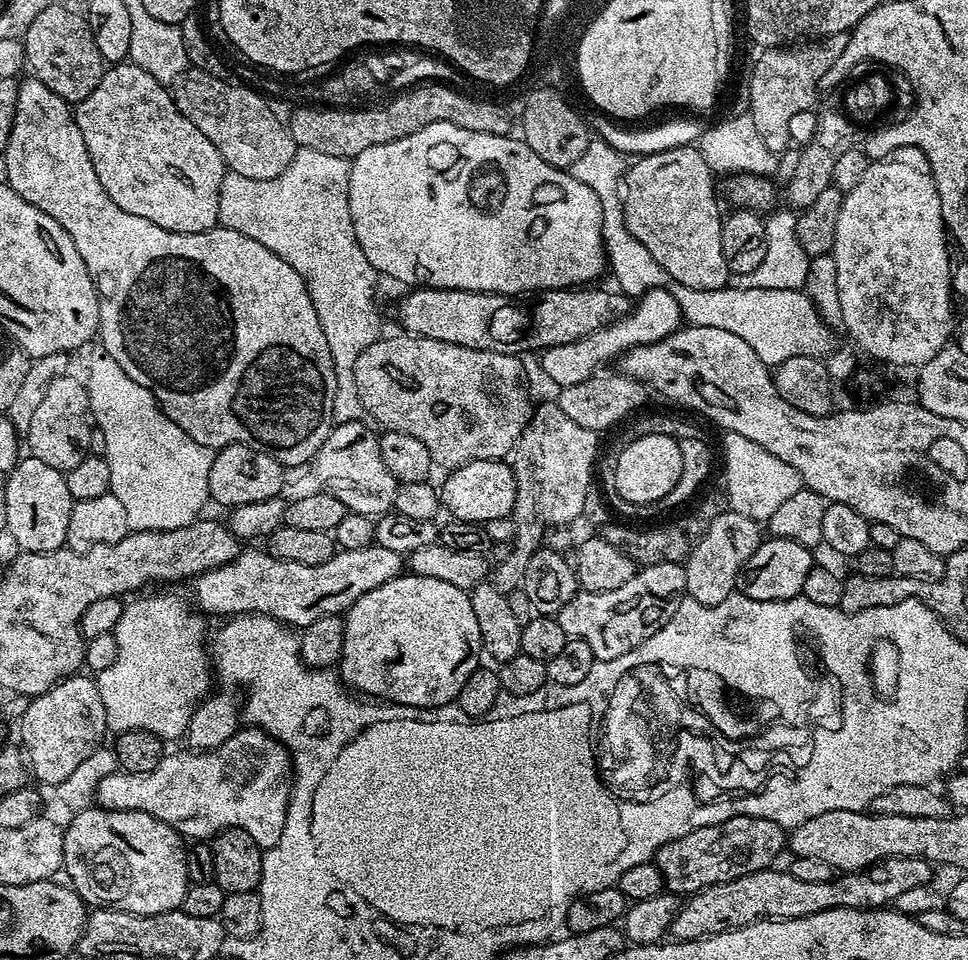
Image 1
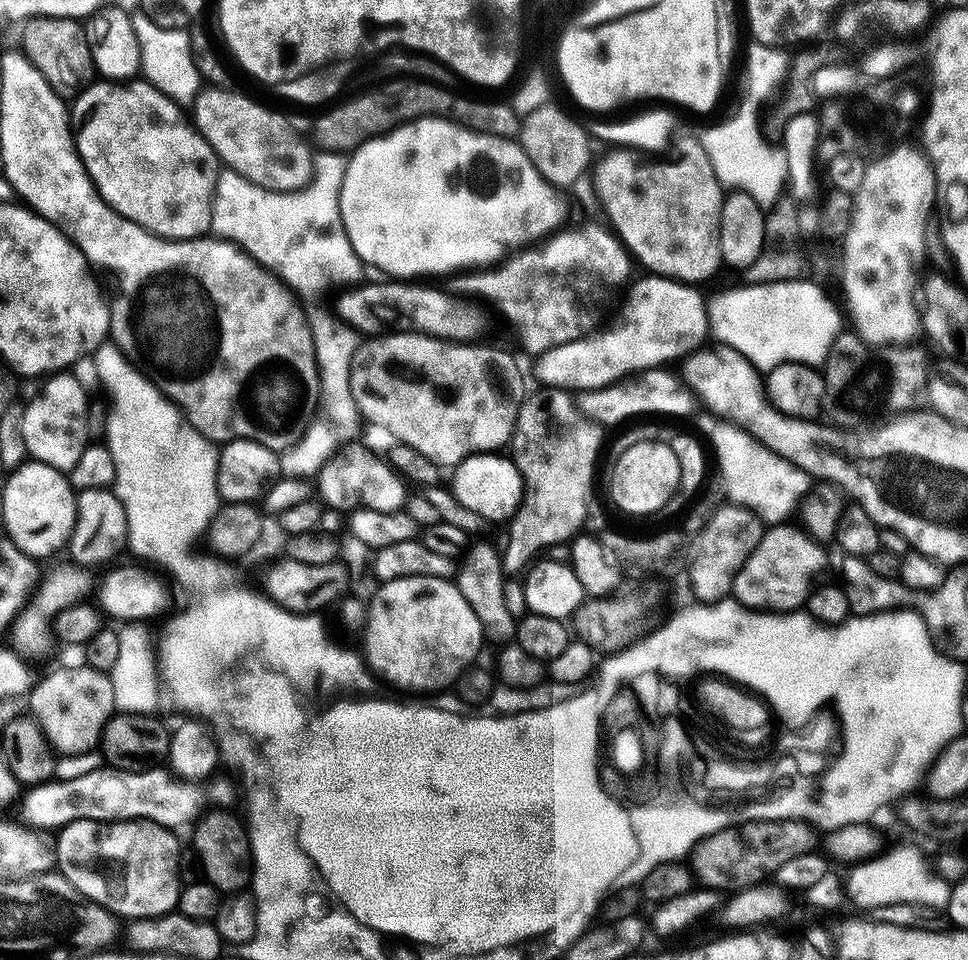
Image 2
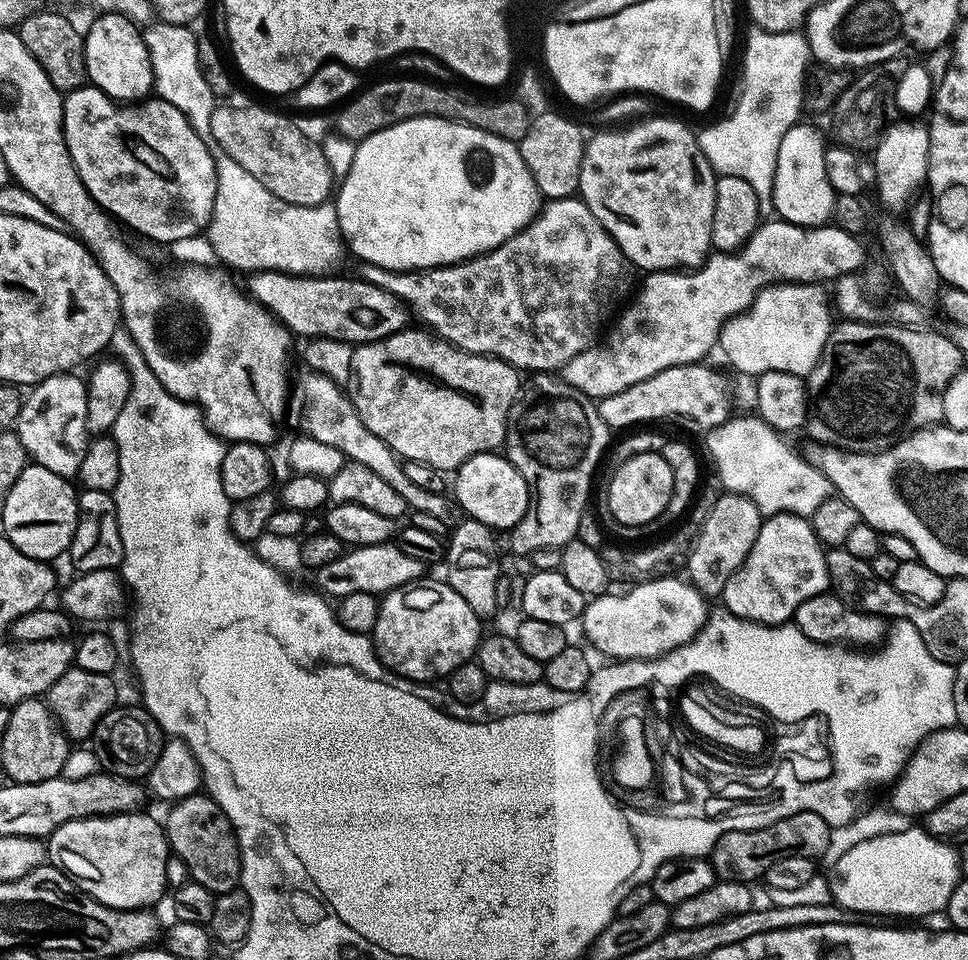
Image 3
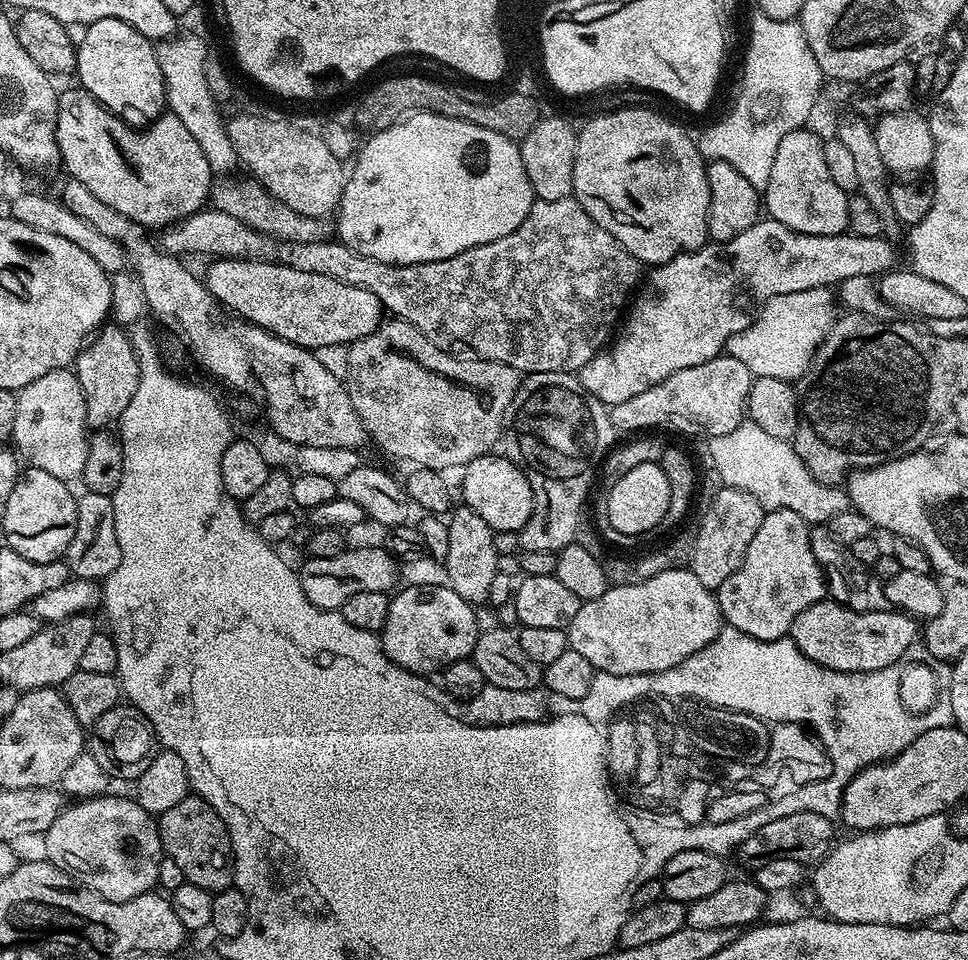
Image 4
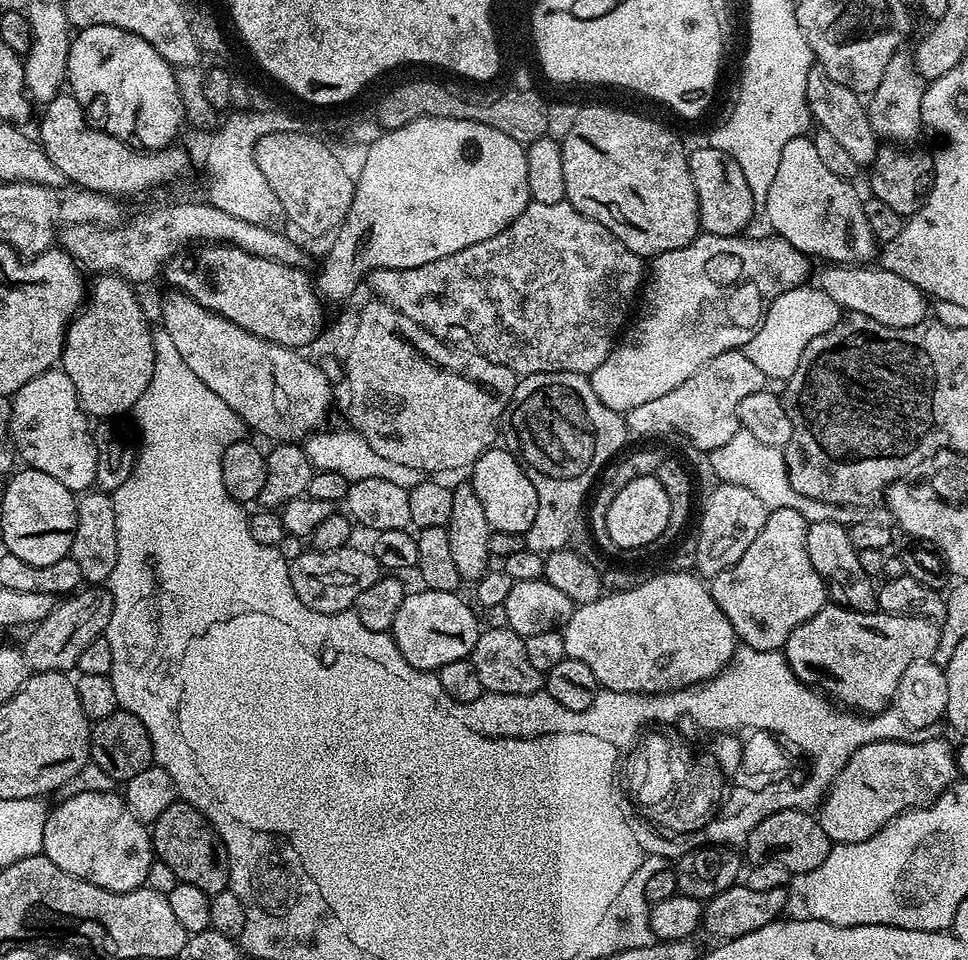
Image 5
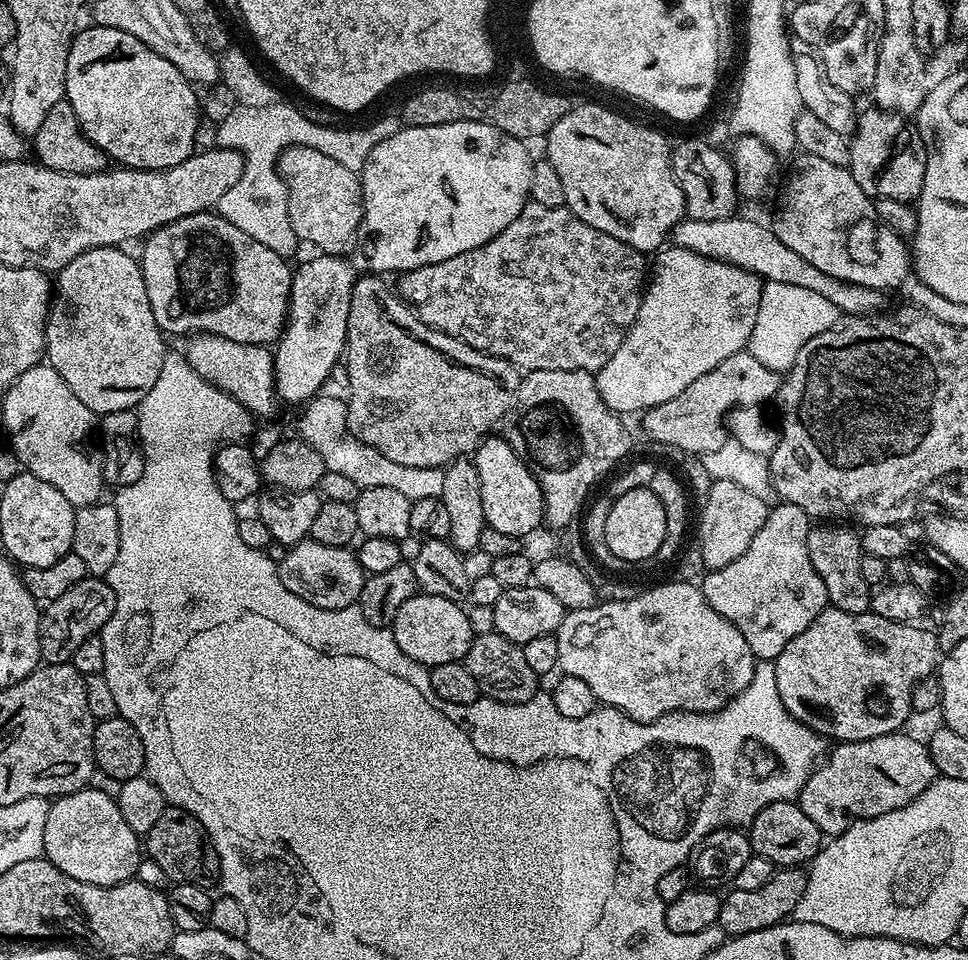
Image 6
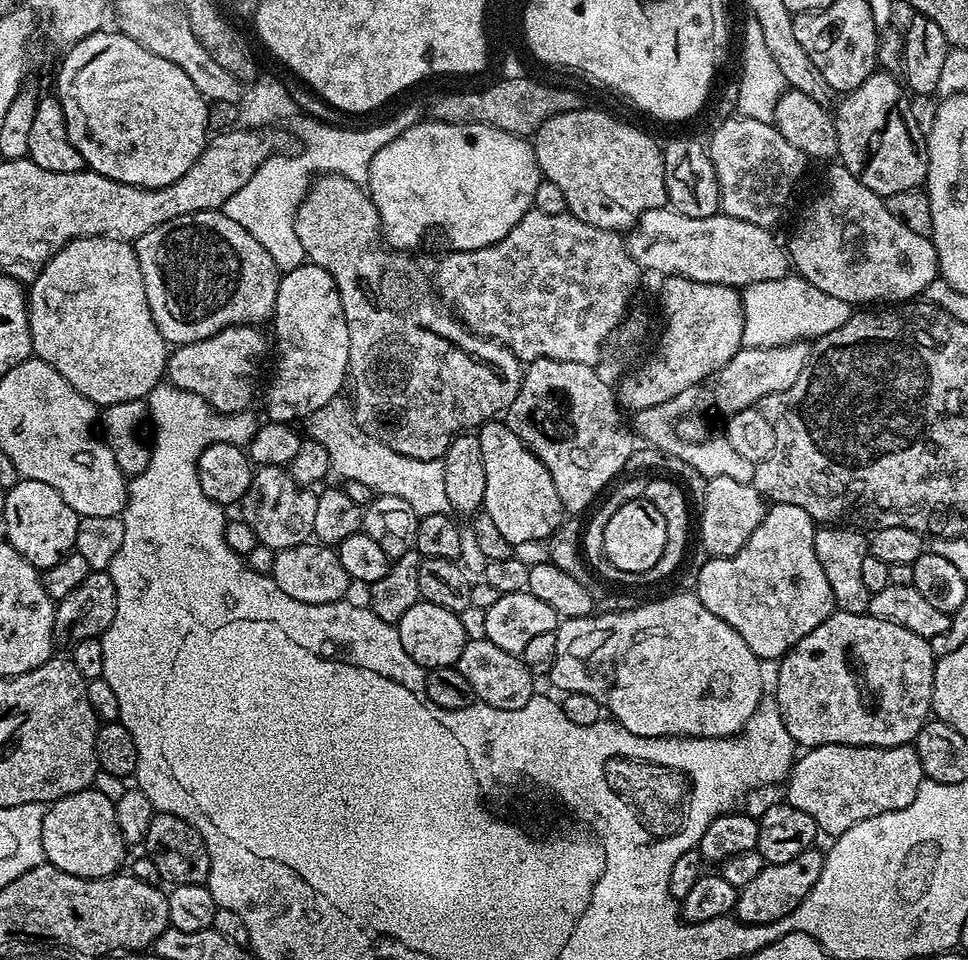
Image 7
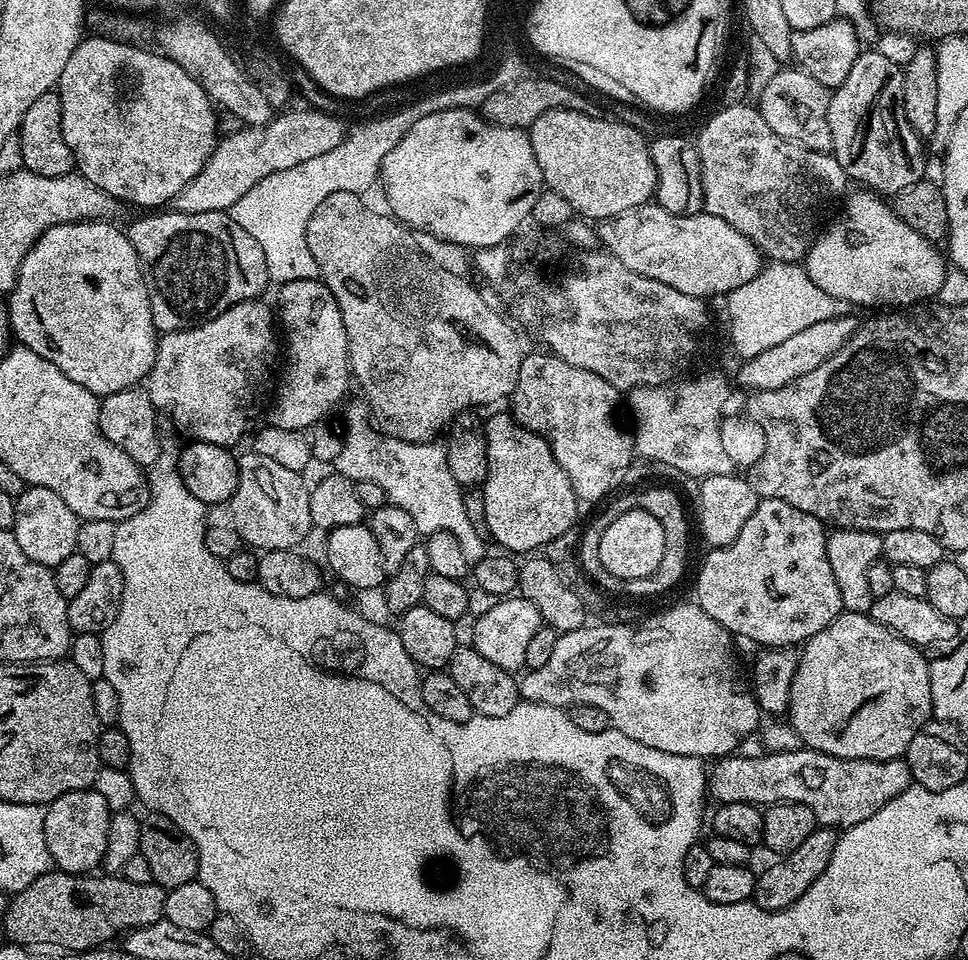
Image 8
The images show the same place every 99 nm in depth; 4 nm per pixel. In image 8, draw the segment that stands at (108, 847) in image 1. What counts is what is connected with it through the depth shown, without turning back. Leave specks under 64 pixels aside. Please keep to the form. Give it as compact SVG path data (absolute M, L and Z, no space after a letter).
M92 788L67 792L53 800L44 813L46 846L52 855L53 865L59 871L73 874L88 874L99 869L104 863L111 817L106 798Z

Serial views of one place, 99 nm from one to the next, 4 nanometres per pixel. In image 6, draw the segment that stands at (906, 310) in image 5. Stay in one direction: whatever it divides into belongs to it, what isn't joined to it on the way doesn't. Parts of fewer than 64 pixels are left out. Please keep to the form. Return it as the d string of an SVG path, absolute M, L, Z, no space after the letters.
M733 214L725 220L714 222L685 218L673 228L670 240L675 247L696 251L703 256L712 256L715 260L734 266L742 266L766 282L782 282L790 286L802 286L806 290L815 290L816 293L822 294L822 298L834 302L834 306L842 314L871 316L883 309L880 308L884 304L883 291L848 284L846 281L830 278L830 274L822 274L818 266L810 266L806 258L794 254L794 250L790 250L786 242L778 239L767 223L759 224L756 220L743 220L740 214Z

